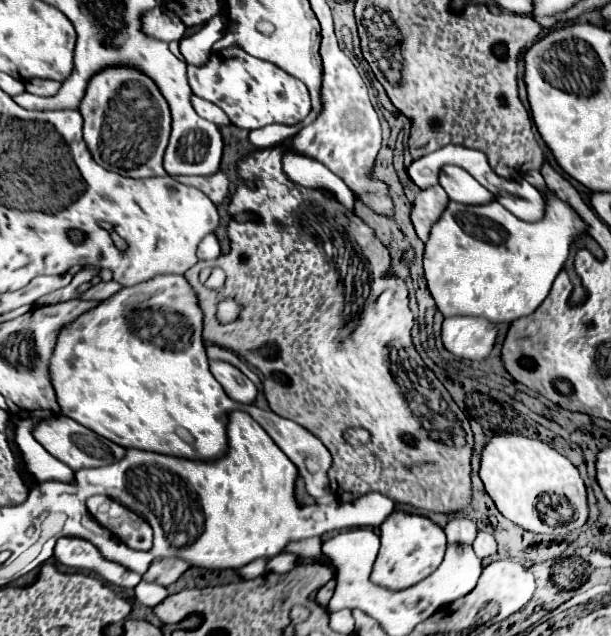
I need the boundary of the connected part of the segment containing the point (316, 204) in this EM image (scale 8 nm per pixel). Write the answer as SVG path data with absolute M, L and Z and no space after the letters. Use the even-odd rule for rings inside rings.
M271 147L271 149L261 149L261 151L255 151L251 153L249 157L241 159L239 161L239 177L249 181L249 185L241 183L235 191L235 195L231 197L231 203L229 203L229 213L235 215L235 219L231 219L227 228L229 239L231 239L231 251L229 255L225 257L219 257L215 261L199 261L197 265L193 265L187 273L185 273L185 279L189 281L191 289L195 291L197 299L199 299L199 307L203 311L203 339L209 341L209 343L215 343L219 347L225 347L225 349L231 349L235 353L239 353L247 363L251 363L253 367L257 367L263 375L265 375L265 381L263 381L263 391L265 391L265 397L269 401L269 407L273 413L277 413L279 417L285 417L285 419L291 419L295 423L299 423L301 427L305 427L307 431L311 431L317 439L323 441L323 445L329 449L331 457L333 457L333 463L331 463L331 469L329 469L329 479L331 481L337 481L337 495L341 501L353 501L369 491L379 491L387 497L391 497L395 503L407 503L407 505L413 505L413 507L419 507L419 509L425 509L425 511L435 511L435 513L457 513L457 511L463 511L467 509L467 505L471 505L471 455L473 455L473 439L471 435L465 431L465 439L455 443L455 439L449 437L447 443L439 443L435 439L431 439L429 431L423 429L423 425L419 425L419 417L415 417L407 405L407 399L403 397L403 389L401 385L397 383L395 377L399 377L399 351L403 351L403 357L409 357L411 362L417 366L423 366L425 364L421 359L420 355L417 355L415 347L411 338L411 327L413 327L413 313L409 309L409 299L407 299L407 285L389 275L389 263L391 263L391 257L389 257L389 251L383 243L377 241L377 237L373 235L373 229L367 227L357 215L347 215L347 209L341 207L331 195L323 193L323 191L313 191L313 189L305 189L305 187L297 187L295 183L291 183L283 169L281 169L281 155L287 151L287 147ZM203 267L221 267L225 273L227 273L227 283L225 283L225 295L231 295L233 299L239 301L239 305L243 305L243 313L241 317L231 323L231 325L221 325L215 317L215 305L217 305L217 293L203 287L199 283L199 271ZM385 291L391 291L391 299L379 299ZM349 427L363 427L369 431L371 435L371 443L363 445L363 447L353 447L349 445L345 439L343 439L343 433L349 429Z

